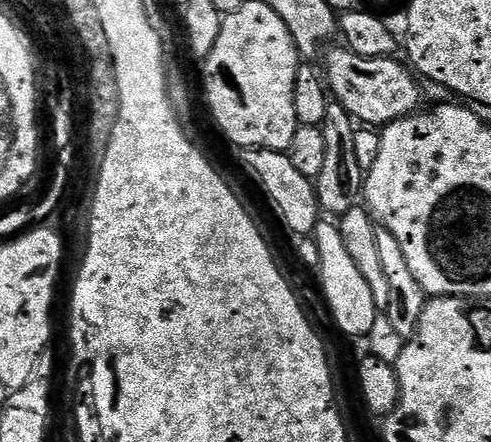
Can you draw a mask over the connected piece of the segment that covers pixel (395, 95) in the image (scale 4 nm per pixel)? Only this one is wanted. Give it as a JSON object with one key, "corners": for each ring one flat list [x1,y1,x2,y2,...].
{"corners":[[346,45,339,46,331,46,325,52,324,82,329,94,340,105,344,105,346,112,359,124,381,129,419,110,423,102,419,80,405,62,397,63,398,59,394,57,362,57,350,51]]}

